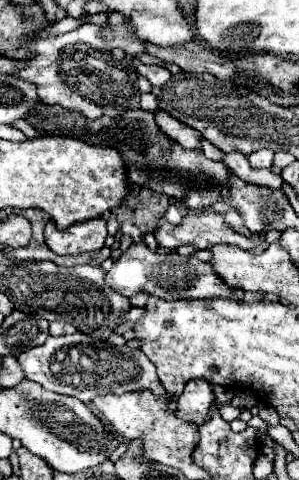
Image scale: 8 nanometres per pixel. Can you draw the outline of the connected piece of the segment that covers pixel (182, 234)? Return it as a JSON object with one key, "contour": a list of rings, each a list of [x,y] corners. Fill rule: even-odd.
{"contour":[[[204,209],[202,215],[184,217],[180,225],[170,225],[166,219],[158,221],[158,231],[154,233],[160,247],[178,249],[182,245],[198,245],[198,249],[210,249],[214,245],[226,243],[240,249],[254,249],[264,243],[264,237],[246,237],[230,229],[220,213]]]}

